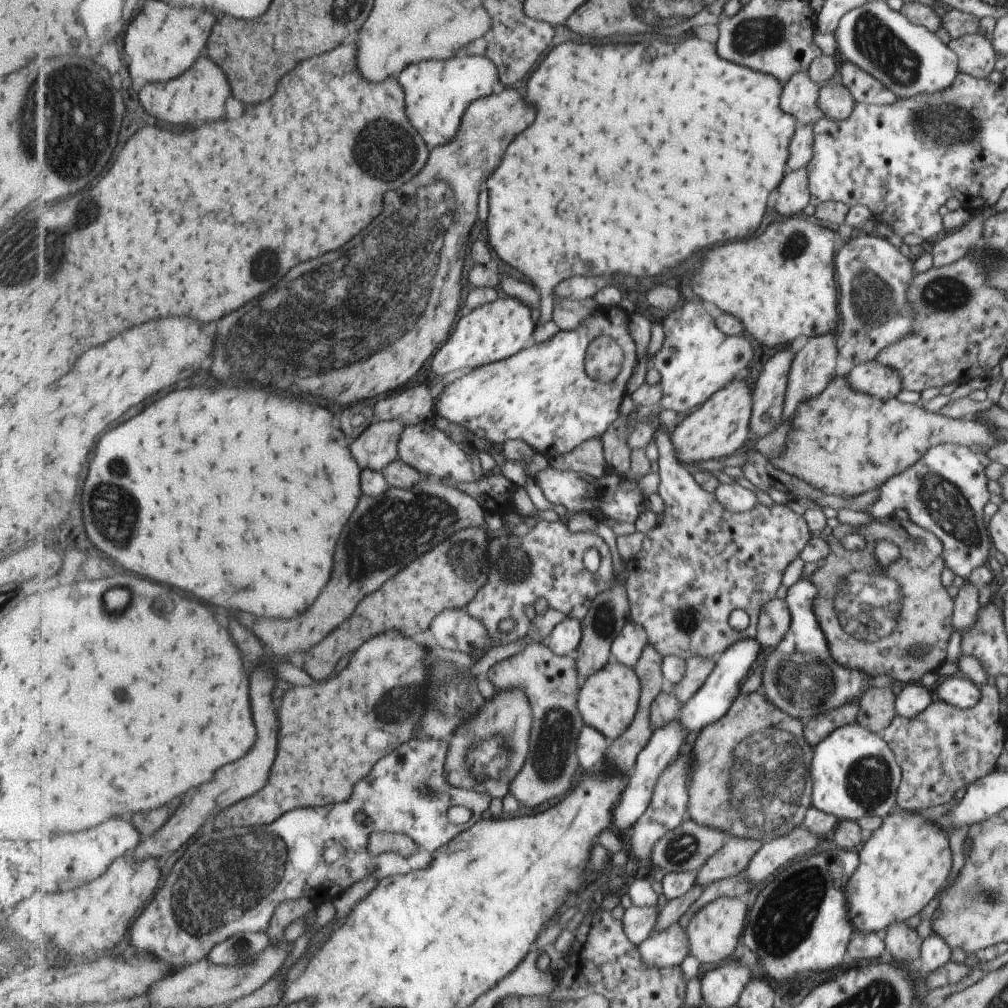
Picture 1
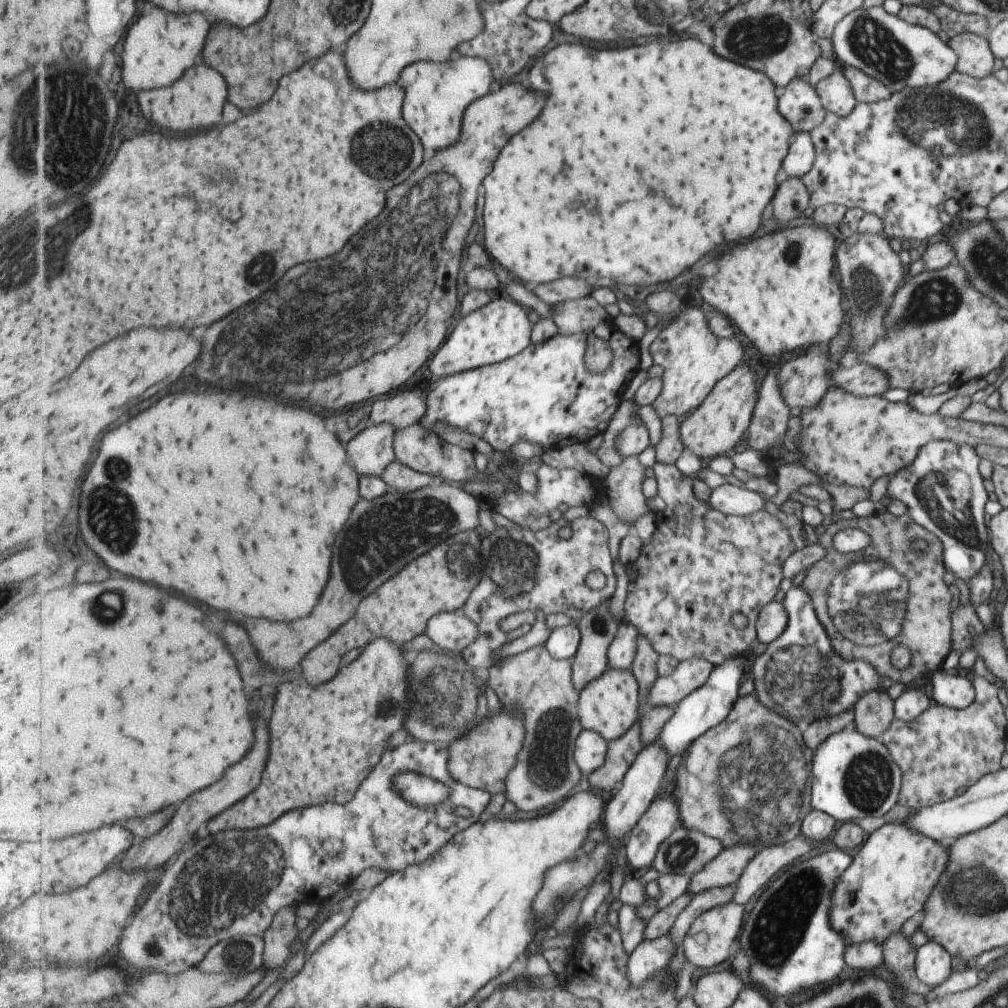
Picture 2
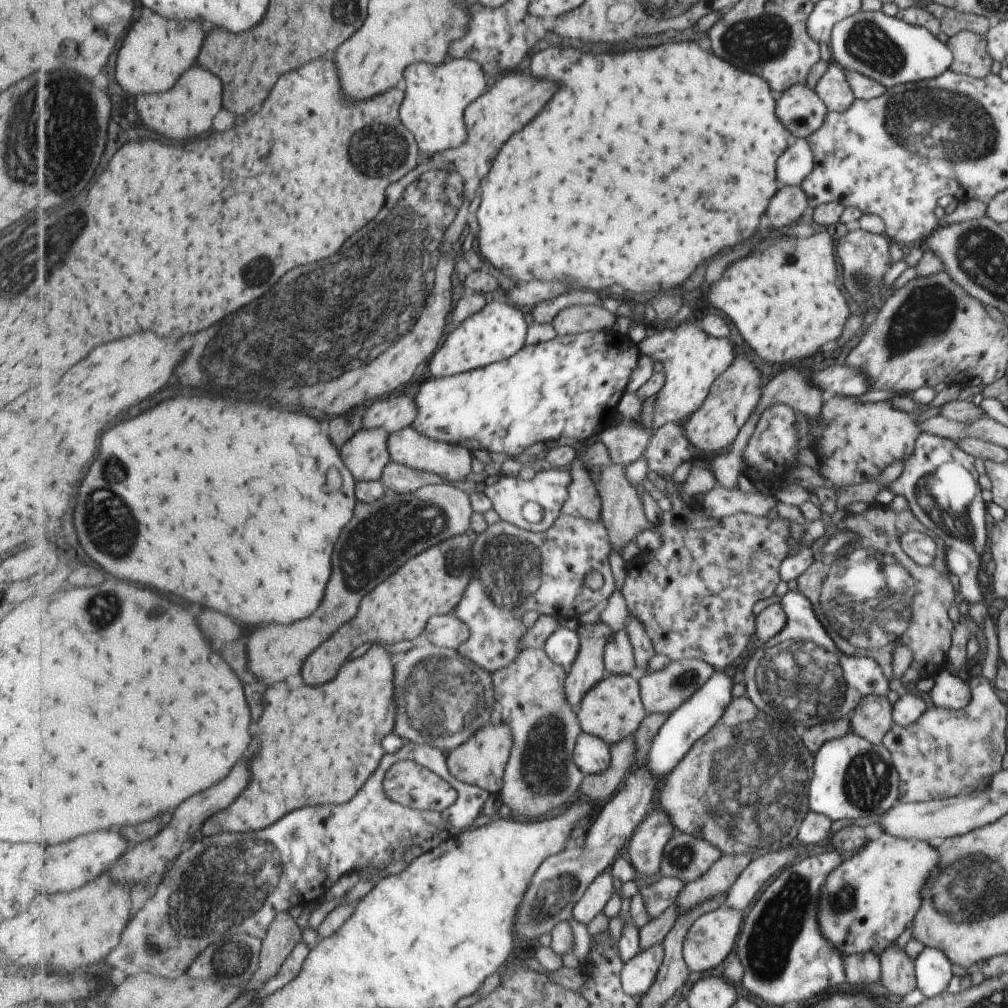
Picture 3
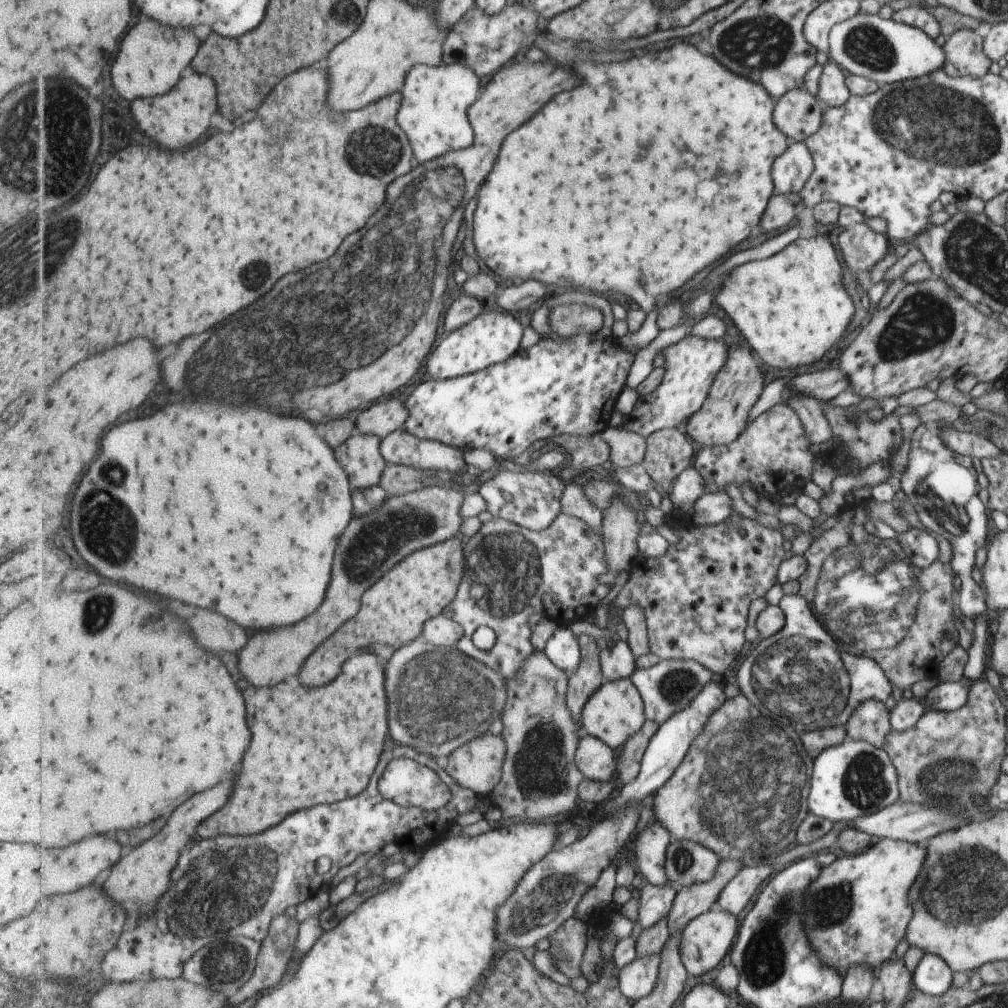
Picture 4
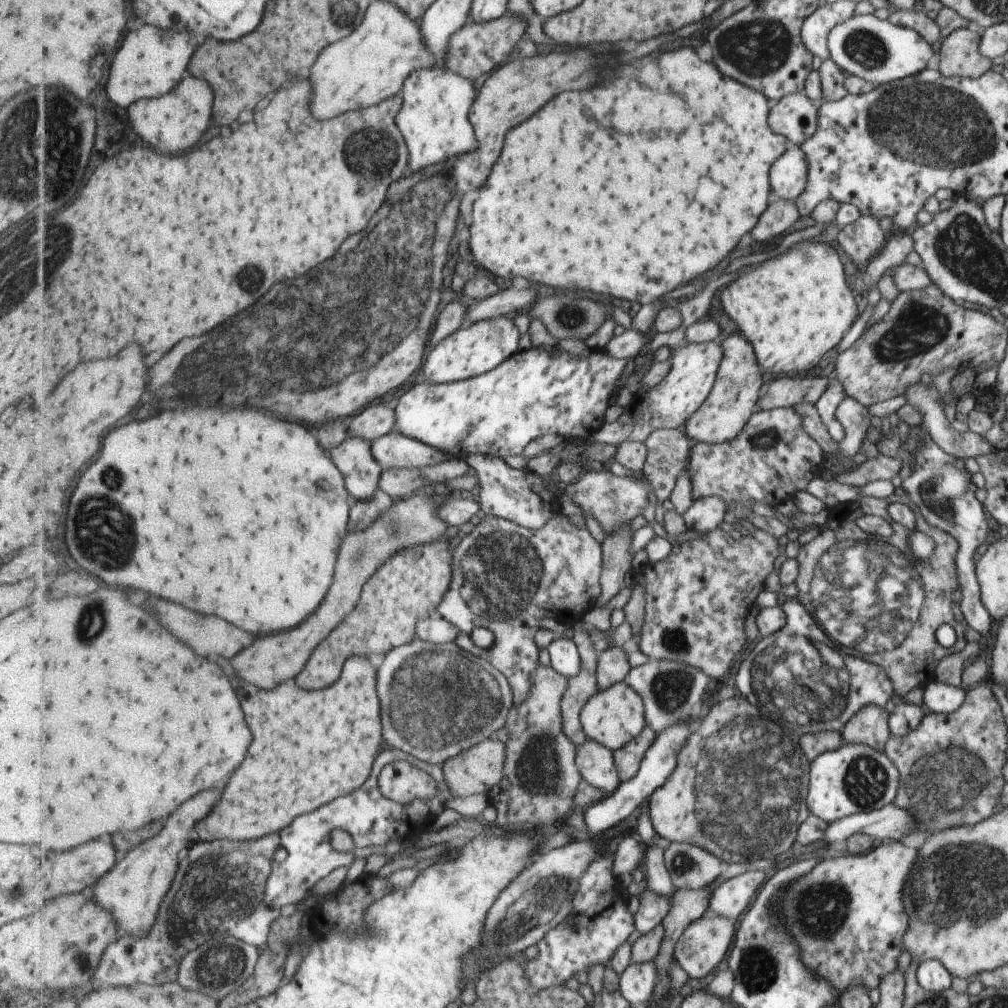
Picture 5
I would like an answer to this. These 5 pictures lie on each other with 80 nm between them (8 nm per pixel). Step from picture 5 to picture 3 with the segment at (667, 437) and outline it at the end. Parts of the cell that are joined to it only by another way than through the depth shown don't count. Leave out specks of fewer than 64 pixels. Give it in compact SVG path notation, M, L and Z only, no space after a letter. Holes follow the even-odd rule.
M668 422L665 426L657 429L647 447L645 459L647 466L659 476L671 475L685 460L691 460L697 455L690 440L684 433L684 427L676 422Z

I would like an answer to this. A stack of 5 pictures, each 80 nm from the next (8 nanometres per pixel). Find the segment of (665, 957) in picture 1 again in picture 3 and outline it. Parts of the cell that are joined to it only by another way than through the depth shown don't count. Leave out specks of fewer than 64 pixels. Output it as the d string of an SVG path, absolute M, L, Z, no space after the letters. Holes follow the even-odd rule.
M664 943L642 949L637 956L625 963L622 972L622 985L627 994L647 995L656 981L665 956Z

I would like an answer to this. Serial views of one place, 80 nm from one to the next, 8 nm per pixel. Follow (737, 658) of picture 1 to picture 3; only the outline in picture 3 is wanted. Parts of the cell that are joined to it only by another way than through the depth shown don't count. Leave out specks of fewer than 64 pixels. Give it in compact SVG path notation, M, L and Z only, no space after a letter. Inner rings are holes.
M714 670L705 684L701 685L701 690L698 690L687 702L669 714L670 717L657 733L647 758L650 771L657 780L665 774L666 776L671 774L689 754L693 745L711 728L712 724L721 718L722 712L732 699L732 686L731 678L724 671Z

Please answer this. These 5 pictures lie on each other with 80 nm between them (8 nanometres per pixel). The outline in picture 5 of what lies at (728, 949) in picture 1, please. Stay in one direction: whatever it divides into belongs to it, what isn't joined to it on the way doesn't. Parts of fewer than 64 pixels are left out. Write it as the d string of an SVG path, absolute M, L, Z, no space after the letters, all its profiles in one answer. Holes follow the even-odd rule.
M705 912L699 920L688 926L684 936L678 940L674 956L690 978L703 979L703 976L709 975L709 972L720 964L733 938L733 924L733 920L723 915Z

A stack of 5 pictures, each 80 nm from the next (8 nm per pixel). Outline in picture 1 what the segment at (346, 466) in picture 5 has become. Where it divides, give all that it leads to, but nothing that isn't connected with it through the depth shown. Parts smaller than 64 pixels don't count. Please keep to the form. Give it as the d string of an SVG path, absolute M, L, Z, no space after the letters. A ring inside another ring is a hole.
M401 419L377 420L358 439L352 441L352 453L360 462L362 470L370 468L382 471L399 459L398 444L406 428Z

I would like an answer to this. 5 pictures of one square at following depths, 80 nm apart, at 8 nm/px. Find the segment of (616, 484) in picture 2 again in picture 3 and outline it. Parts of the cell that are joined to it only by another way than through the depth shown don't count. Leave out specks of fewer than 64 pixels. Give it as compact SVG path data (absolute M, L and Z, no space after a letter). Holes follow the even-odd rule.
M613 463L604 467L600 476L598 492L602 504L601 518L608 528L612 548L621 555L622 548L626 544L629 544L629 542L635 541L639 532L643 532L645 529L651 529L655 524L647 520L645 508L643 508L643 500L639 496L639 490L627 478L627 468L625 465L616 465Z

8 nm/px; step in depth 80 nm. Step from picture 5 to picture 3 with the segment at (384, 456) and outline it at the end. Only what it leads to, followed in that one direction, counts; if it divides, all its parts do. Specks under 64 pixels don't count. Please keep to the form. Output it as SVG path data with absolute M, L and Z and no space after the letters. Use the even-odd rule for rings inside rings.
M413 426L391 433L388 438L388 449L393 461L420 471L437 473L448 482L465 480L473 472L473 468L471 468L473 454L471 451L457 444L429 438Z

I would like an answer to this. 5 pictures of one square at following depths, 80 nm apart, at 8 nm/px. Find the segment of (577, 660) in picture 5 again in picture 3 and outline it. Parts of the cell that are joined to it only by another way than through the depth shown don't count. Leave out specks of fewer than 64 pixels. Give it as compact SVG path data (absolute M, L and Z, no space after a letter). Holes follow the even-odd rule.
M576 625L559 626L546 642L545 650L553 662L570 670L580 651L580 634Z

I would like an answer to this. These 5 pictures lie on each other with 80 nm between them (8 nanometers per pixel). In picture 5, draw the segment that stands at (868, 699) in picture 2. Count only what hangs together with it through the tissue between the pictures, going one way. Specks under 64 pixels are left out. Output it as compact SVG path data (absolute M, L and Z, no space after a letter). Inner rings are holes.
M864 705L840 730L843 743L857 743L883 752L889 738L888 713L877 705Z

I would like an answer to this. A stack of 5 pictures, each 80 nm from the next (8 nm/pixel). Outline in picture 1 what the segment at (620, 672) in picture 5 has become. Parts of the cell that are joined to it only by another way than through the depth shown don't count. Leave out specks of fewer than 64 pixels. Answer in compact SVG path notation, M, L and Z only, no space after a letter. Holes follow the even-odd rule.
M629 620L625 629L620 632L612 647L612 657L614 660L634 668L641 660L643 650L650 644L645 628L637 622Z

